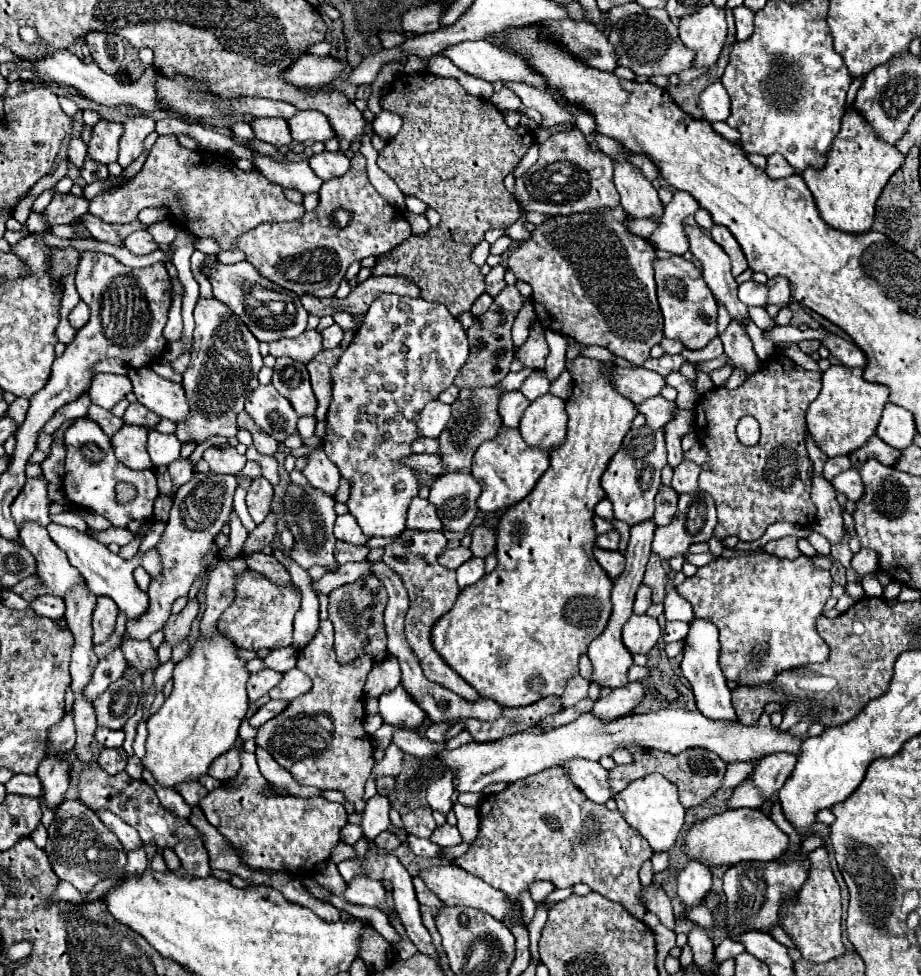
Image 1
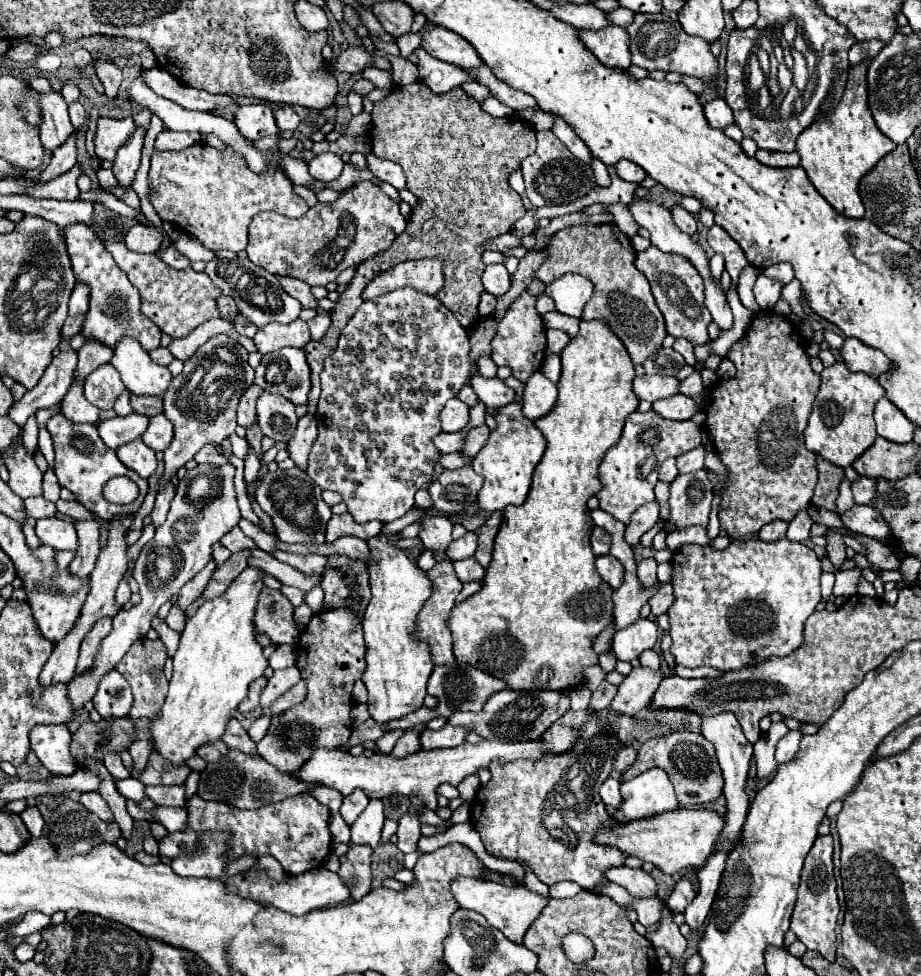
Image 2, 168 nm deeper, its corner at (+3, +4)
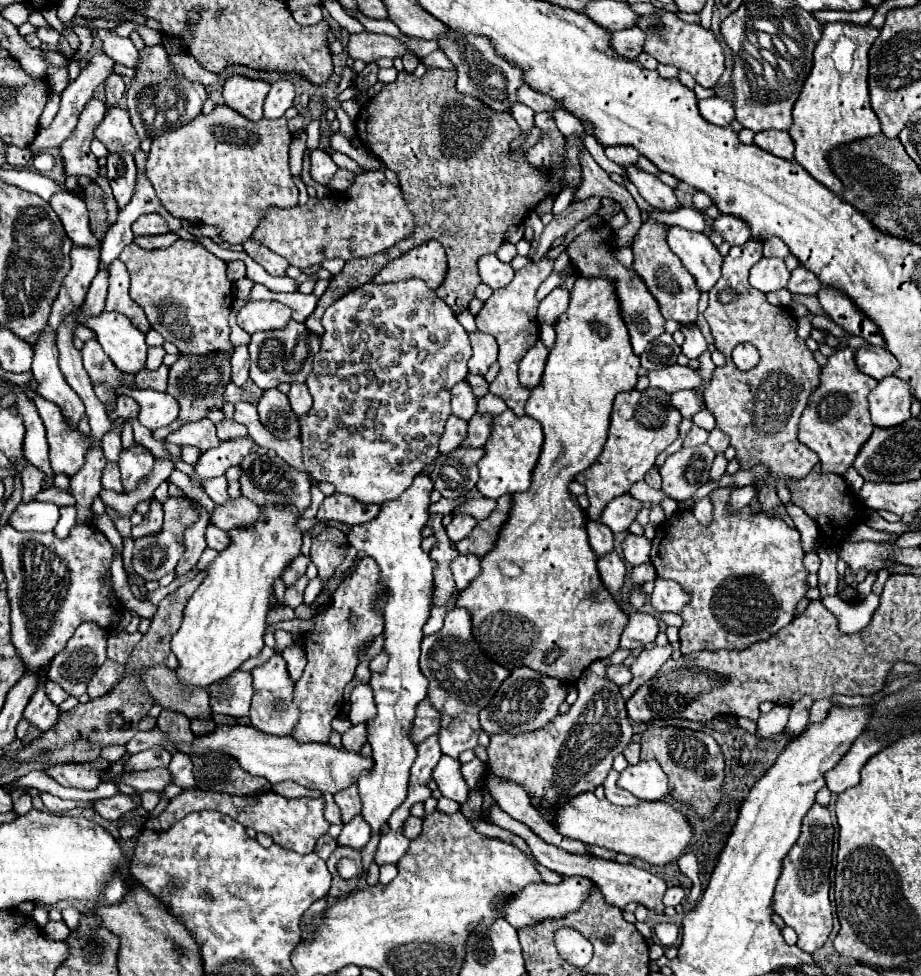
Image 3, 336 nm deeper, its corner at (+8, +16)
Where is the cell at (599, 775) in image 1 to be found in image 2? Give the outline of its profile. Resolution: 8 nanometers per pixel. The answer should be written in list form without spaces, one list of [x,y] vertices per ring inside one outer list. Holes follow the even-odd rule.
[[[607,778],[607,780],[603,782],[599,794],[601,794],[601,798],[603,798],[603,802],[605,802],[607,806],[613,806],[615,810],[619,810],[619,806],[621,806],[621,794],[619,794],[619,782],[617,782],[617,780]]]

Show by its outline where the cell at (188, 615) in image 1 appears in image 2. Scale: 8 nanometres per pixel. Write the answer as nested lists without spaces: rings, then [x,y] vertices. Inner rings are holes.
[[[211,560],[197,576],[193,576],[193,580],[189,580],[189,582],[181,588],[181,592],[177,594],[177,606],[179,606],[181,610],[185,610],[189,604],[193,604],[193,602],[201,596],[201,592],[203,592],[205,586],[207,586],[207,582],[211,580],[213,570],[215,570],[215,562]]]

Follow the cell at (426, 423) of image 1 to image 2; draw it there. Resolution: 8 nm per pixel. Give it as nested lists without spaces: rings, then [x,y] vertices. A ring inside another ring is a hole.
[[[451,398],[441,412],[443,432],[457,432],[469,424],[469,406],[459,398]]]

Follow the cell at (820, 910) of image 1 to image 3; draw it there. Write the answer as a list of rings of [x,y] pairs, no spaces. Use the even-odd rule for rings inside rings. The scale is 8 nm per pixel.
[[[814,804],[804,818],[802,834],[784,858],[780,882],[776,884],[776,914],[780,914],[786,926],[798,934],[798,946],[812,954],[824,946],[832,932],[832,908],[830,908],[830,866],[832,866],[834,828],[828,808]]]

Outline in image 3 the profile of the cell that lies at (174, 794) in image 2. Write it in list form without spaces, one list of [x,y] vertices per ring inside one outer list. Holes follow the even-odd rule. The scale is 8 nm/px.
[[[174,754],[168,770],[170,770],[170,776],[172,776],[172,784],[176,784],[180,788],[196,786],[194,784],[194,774],[192,774],[192,762],[186,754]]]

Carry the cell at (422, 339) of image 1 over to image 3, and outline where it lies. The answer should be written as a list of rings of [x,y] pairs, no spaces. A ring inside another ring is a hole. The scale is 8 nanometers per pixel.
[[[408,278],[402,282],[390,282],[390,284],[364,284],[356,288],[354,292],[348,292],[340,300],[336,300],[324,314],[322,318],[324,324],[324,336],[322,336],[322,346],[320,352],[314,356],[314,368],[306,380],[306,386],[314,398],[312,412],[300,420],[300,440],[302,440],[302,460],[306,470],[316,482],[330,482],[336,492],[352,496],[354,500],[362,504],[384,504],[386,500],[396,500],[410,484],[412,480],[428,466],[434,462],[438,456],[438,440],[444,430],[444,422],[448,420],[450,404],[448,404],[448,392],[454,384],[462,382],[468,376],[468,360],[472,356],[470,340],[466,330],[460,326],[456,320],[456,314],[452,308],[436,296],[434,290],[430,290],[424,280],[420,278]]]

